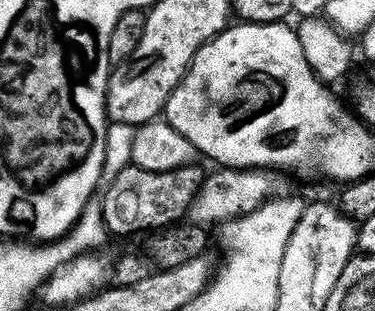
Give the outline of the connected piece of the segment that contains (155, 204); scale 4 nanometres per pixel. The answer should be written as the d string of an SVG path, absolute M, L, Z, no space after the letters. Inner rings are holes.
M195 163L183 164L181 168L166 170L165 172L147 172L135 166L125 166L115 176L107 181L108 189L104 192L104 200L99 201L100 213L104 219L105 229L116 236L132 236L135 232L151 230L163 230L185 217L188 207L198 194L201 184L204 183L205 173L195 168Z

